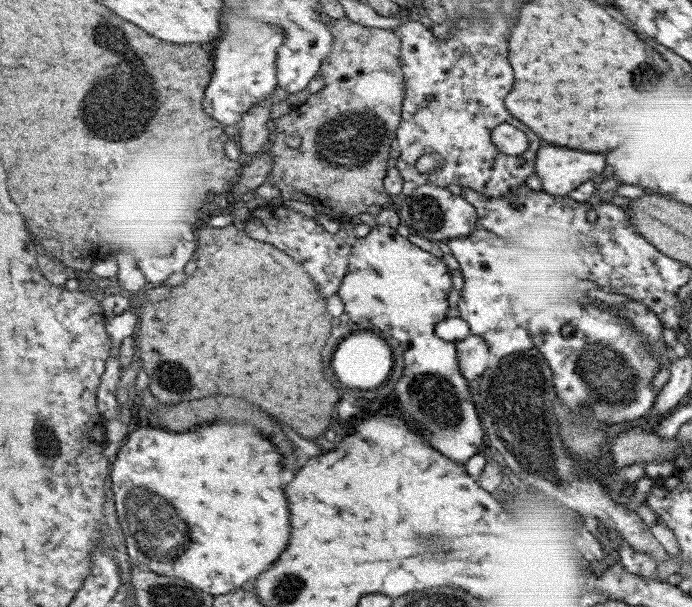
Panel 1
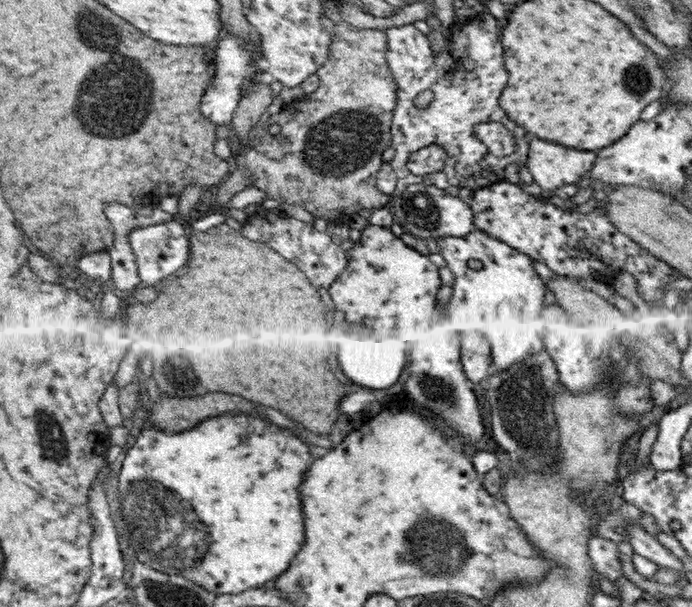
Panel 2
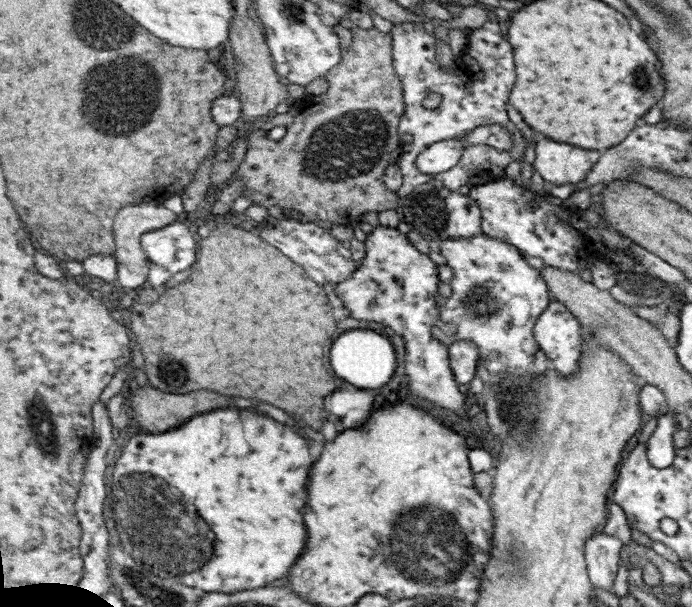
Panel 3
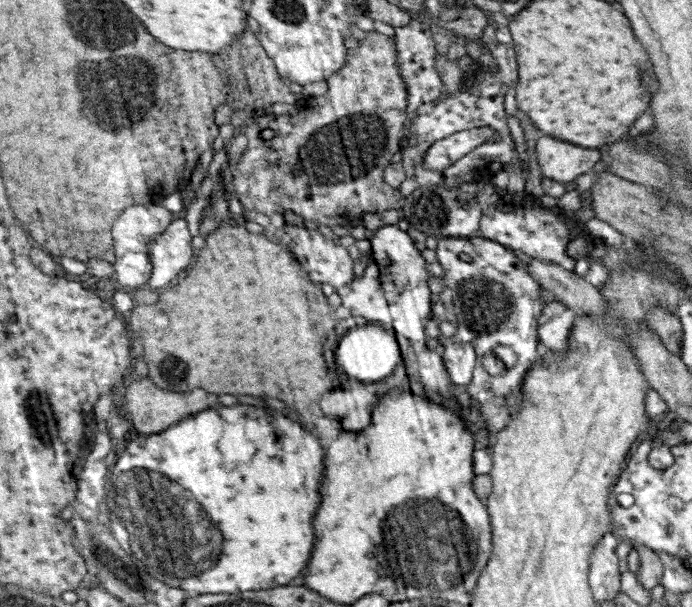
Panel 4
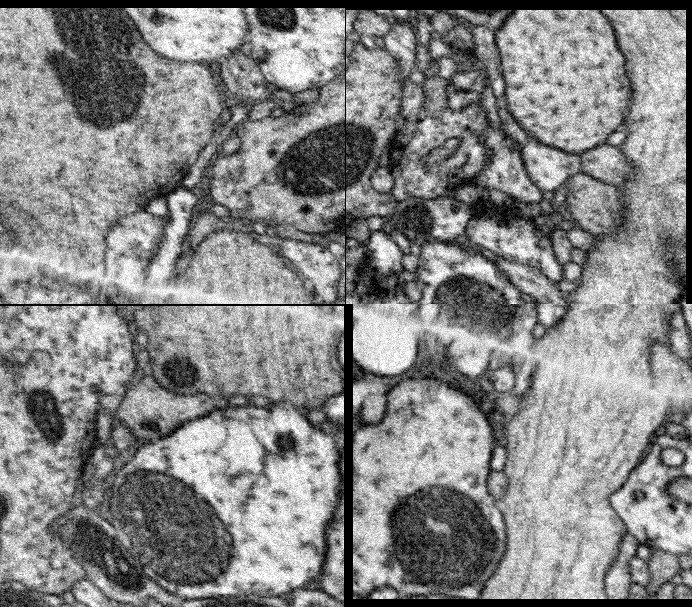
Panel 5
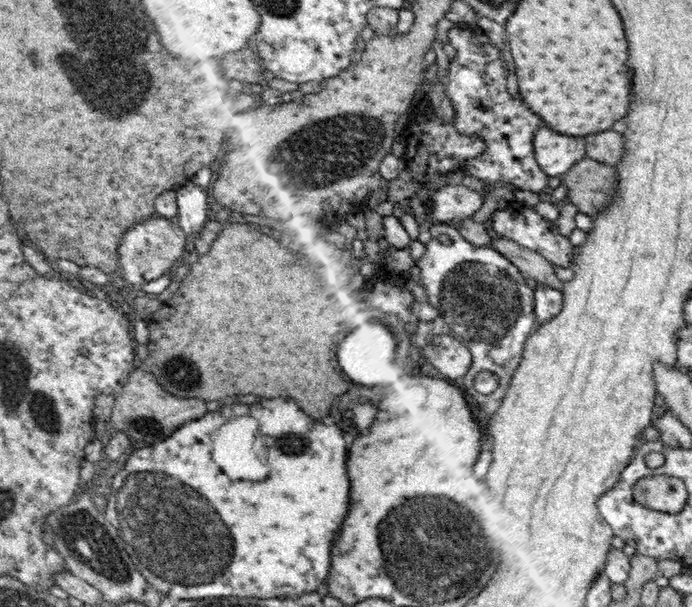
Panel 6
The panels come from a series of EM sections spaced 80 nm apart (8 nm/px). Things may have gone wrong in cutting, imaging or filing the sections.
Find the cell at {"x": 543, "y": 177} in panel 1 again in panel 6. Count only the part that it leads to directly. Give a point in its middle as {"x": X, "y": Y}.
{"x": 555, "y": 154}

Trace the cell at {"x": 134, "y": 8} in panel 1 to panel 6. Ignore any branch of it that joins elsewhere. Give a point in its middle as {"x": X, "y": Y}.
{"x": 197, "y": 8}

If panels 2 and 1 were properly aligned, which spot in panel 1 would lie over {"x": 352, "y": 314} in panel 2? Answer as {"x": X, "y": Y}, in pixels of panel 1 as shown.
{"x": 359, "y": 313}

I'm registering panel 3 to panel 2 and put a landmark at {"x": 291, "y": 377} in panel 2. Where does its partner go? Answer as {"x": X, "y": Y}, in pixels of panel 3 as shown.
{"x": 284, "y": 377}

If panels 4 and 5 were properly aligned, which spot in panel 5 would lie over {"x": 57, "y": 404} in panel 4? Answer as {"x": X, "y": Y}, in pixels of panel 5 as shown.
{"x": 62, "y": 408}

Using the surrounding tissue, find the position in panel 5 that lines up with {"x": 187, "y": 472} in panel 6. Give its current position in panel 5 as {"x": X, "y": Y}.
{"x": 188, "y": 471}

